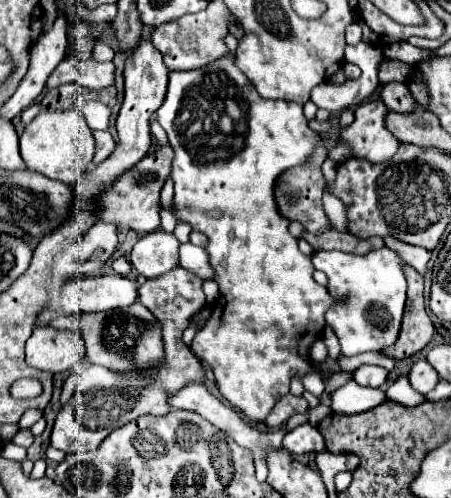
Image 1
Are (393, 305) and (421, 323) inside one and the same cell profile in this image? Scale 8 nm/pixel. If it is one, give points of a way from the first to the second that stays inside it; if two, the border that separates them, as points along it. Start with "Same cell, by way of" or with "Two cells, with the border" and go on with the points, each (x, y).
Two cells, with the border (381, 351), (392, 346), (397, 341), (401, 329), (408, 290), (407, 275), (404, 271), (406, 265)

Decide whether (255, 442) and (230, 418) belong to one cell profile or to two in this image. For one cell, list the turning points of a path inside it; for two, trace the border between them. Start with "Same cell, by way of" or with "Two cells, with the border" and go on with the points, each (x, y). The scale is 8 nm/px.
Same cell, by way of (242, 431)

